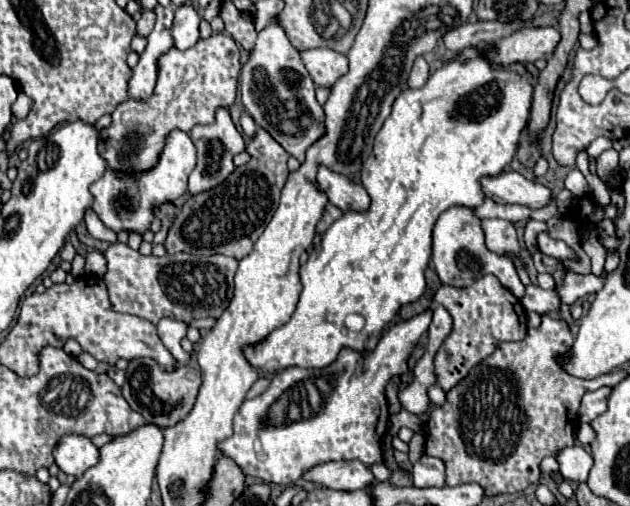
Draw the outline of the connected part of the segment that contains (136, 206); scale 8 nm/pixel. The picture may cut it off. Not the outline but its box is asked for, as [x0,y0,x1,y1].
[92,130,196,234]

